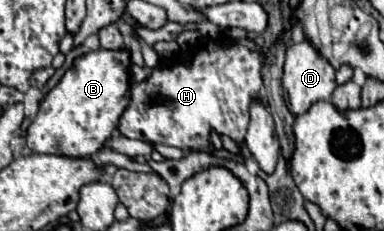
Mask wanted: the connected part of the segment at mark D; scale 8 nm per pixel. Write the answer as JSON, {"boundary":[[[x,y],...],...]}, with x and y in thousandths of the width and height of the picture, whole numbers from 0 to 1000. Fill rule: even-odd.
{"boundary":[[[805,177],[789,186],[758,186],[747,203],[747,255],[742,255],[742,316],[737,316],[737,377],[747,403],[747,455],[763,506],[789,498],[805,481],[810,455],[826,437],[862,437],[862,411],[878,377],[872,359],[872,307],[852,264],[820,229],[820,203]]]}

